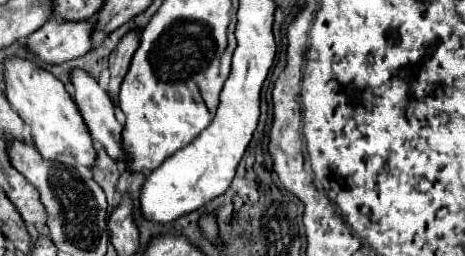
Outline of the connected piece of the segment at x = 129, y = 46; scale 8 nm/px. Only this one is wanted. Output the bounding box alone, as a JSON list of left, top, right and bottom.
[109,30,139,94]

